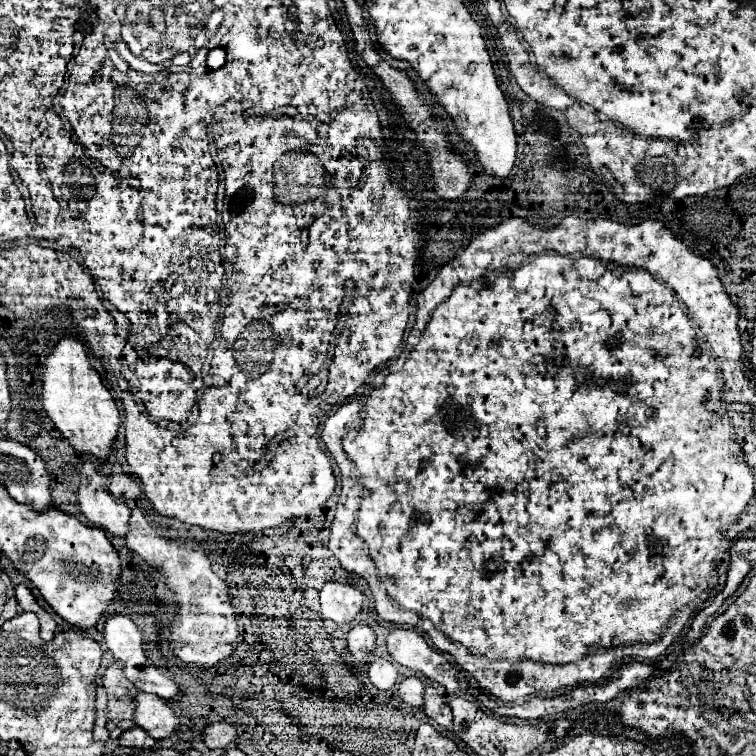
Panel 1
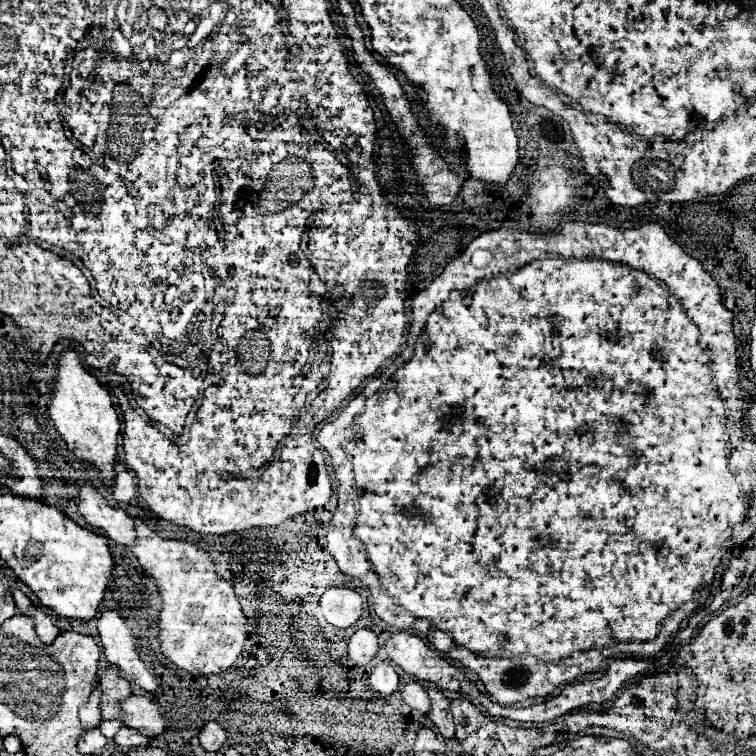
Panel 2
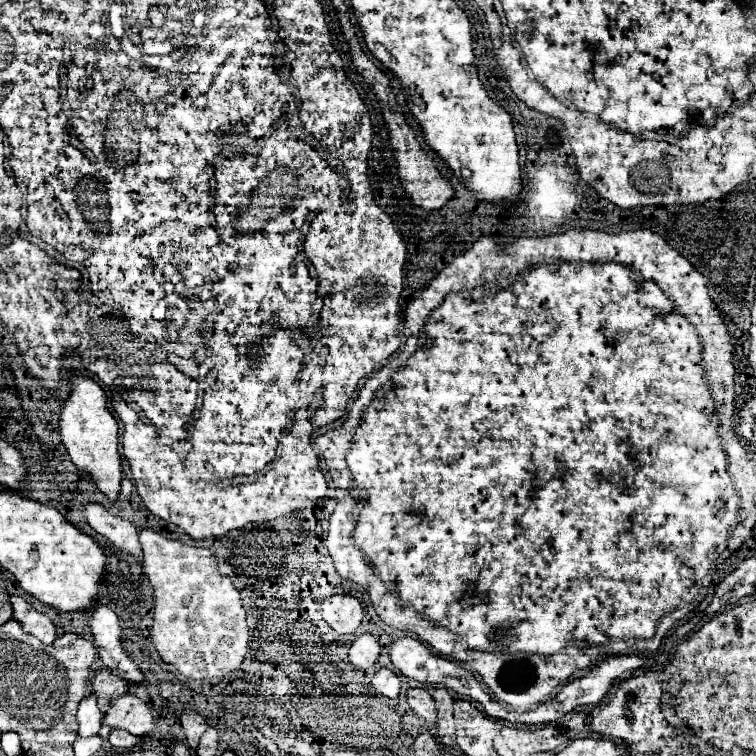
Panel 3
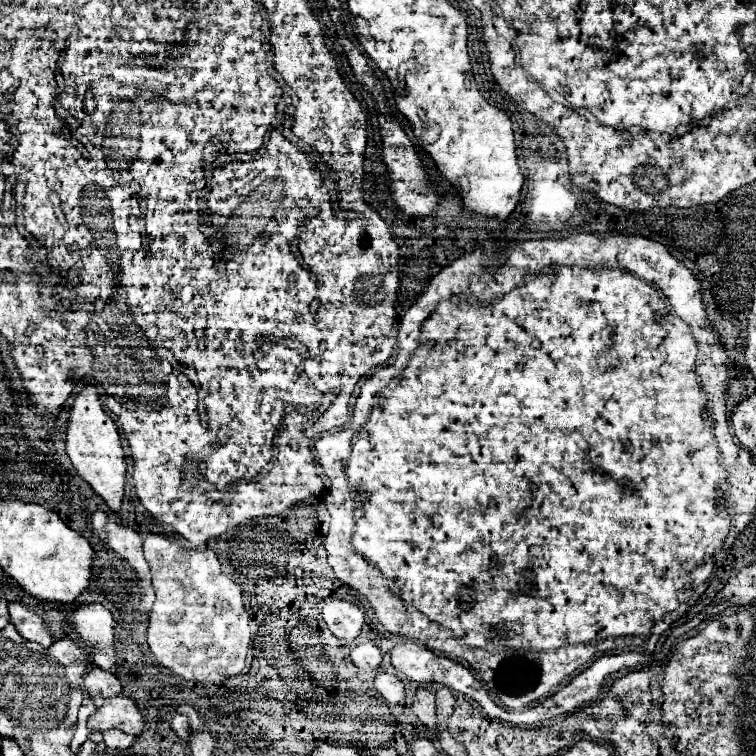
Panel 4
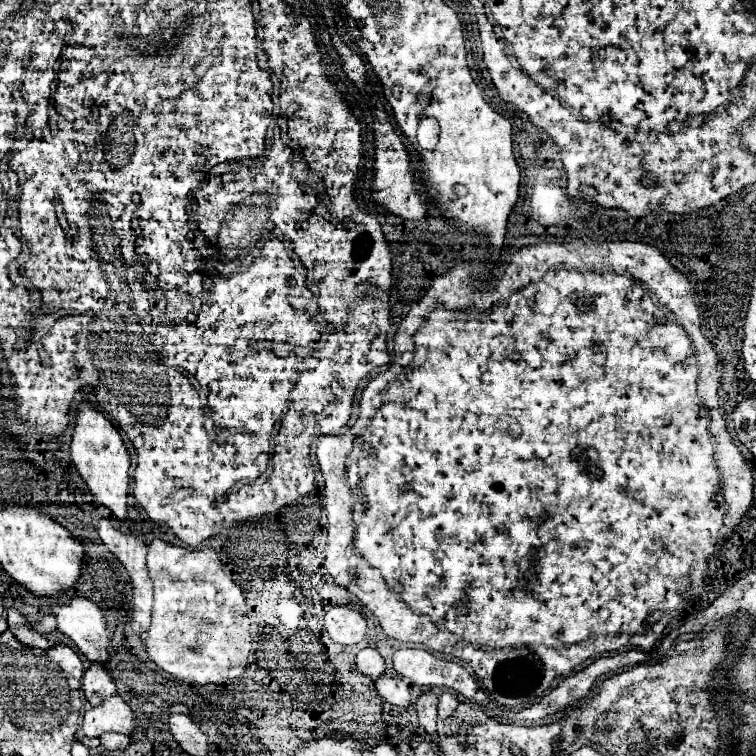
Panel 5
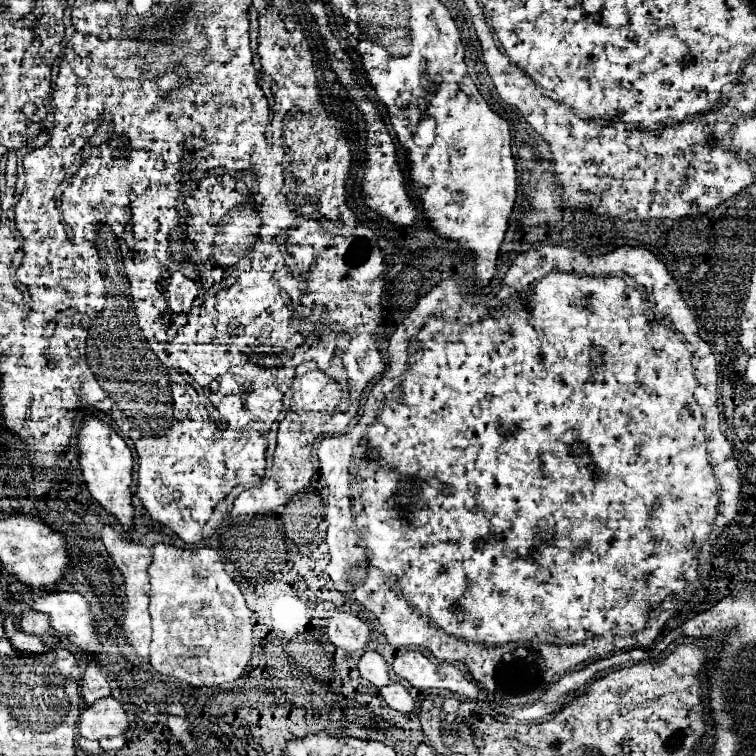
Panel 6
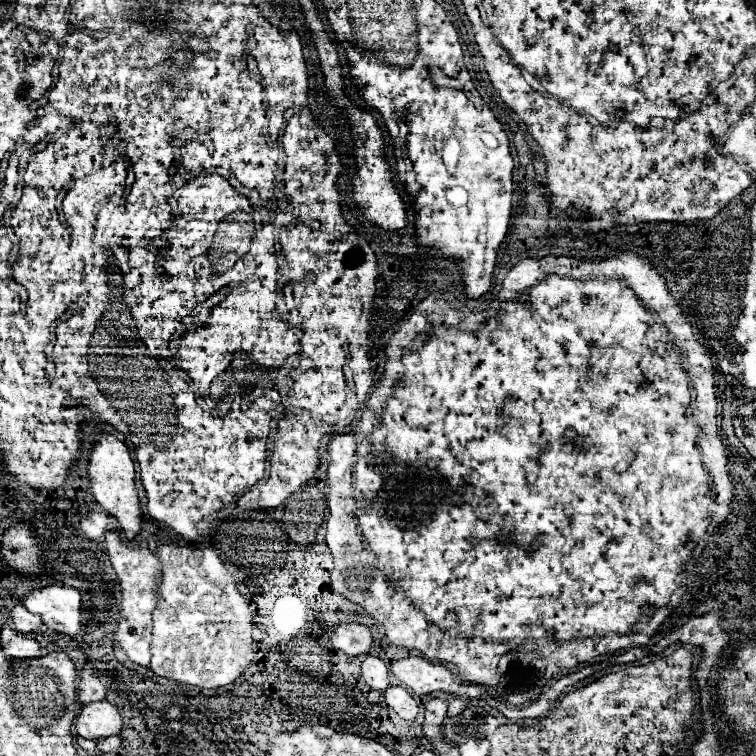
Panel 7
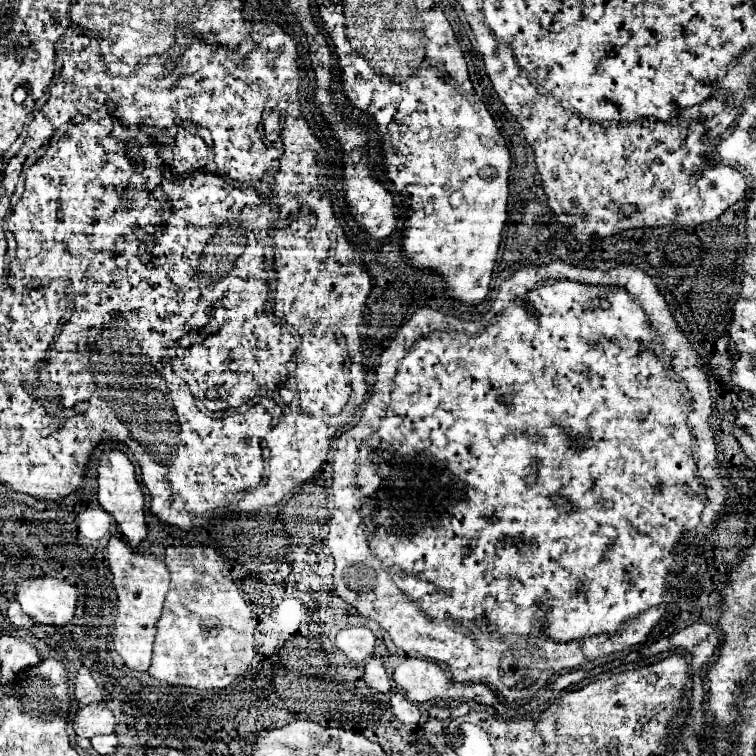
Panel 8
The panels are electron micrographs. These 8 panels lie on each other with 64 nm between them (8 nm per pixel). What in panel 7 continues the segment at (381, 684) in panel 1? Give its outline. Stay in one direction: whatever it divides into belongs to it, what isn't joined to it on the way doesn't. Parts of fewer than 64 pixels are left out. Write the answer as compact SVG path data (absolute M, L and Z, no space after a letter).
M390 686L388 690L384 690L383 694L388 706L394 708L400 714L400 718L414 720L418 716L420 706L418 706L416 698L410 696L402 686Z

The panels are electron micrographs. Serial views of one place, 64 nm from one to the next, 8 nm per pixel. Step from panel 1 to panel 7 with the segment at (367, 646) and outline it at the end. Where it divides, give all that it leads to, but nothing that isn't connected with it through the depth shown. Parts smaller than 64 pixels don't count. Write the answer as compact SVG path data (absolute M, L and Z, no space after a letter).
M366 656L366 658L376 658L376 660L374 662L362 662L362 678L372 688L386 690L390 686L390 678L388 678L386 664L378 656Z

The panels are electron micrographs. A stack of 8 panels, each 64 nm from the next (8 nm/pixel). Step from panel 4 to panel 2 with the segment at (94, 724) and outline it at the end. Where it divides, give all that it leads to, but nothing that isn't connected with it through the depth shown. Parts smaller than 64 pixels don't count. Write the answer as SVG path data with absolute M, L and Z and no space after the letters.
M134 694L122 702L122 722L144 736L158 736L168 730L168 720L158 710L158 704L150 694Z

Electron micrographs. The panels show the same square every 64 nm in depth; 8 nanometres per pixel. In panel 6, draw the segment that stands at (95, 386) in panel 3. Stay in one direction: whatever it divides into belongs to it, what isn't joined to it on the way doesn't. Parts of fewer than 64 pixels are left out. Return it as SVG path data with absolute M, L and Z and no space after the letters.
M86 414L82 420L82 428L78 432L78 464L84 476L84 482L96 502L100 502L116 520L128 530L132 526L132 452L126 442L116 434L112 426L108 426L102 418L94 414Z

